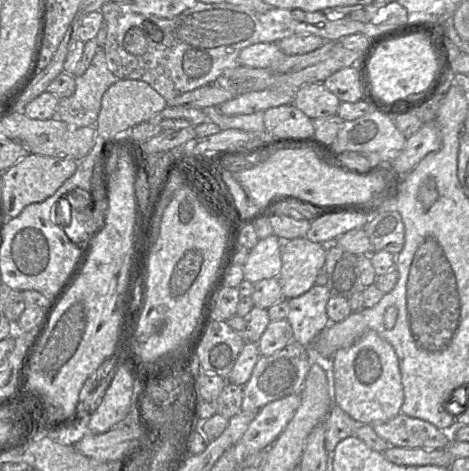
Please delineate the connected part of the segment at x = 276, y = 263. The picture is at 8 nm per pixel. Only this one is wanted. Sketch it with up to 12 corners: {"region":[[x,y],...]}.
{"region":[[274,234],[249,250],[244,280],[278,278],[283,241]]}

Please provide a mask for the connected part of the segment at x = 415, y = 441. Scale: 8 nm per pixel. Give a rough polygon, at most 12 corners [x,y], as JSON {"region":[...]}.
{"region":[[400,413],[373,426],[393,447],[446,448],[452,436]]}

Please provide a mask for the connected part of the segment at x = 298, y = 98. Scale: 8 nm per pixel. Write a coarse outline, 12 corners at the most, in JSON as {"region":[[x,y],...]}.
{"region":[[323,83],[296,90],[293,104],[311,119],[337,115],[342,102]]}

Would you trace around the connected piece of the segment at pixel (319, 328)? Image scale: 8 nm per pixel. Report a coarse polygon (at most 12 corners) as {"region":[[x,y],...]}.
{"region":[[314,285],[288,300],[294,341],[309,348],[330,325],[330,292]]}

